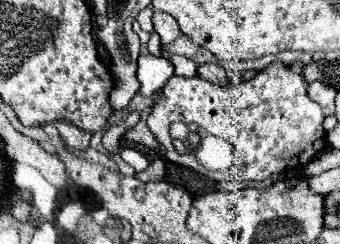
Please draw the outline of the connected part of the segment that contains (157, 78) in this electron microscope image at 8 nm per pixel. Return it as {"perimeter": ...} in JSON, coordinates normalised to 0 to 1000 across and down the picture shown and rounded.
{"perimeter":[[[447,217],[418,225],[406,242],[406,291],[400,291],[400,316],[406,316],[406,340],[412,340],[406,389],[418,389],[418,398],[447,389],[459,365],[476,365],[482,340],[506,307],[512,307],[506,250],[494,250],[482,234],[459,234]]]}

